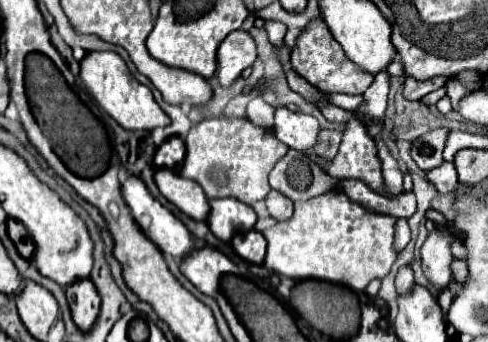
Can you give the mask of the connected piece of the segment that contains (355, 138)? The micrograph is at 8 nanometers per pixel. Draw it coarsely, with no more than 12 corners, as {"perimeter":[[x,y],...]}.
{"perimeter":[[363,124],[345,128],[325,170],[381,194],[381,160]]}

